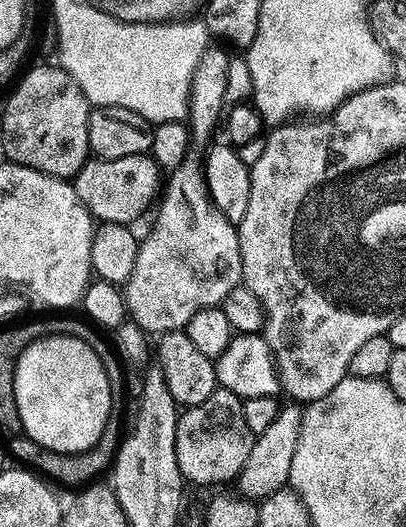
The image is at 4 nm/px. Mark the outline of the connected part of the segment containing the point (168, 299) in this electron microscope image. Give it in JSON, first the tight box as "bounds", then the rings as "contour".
{"bounds":[123,158,242,334],"contour":[[[186,158],[179,167],[168,173],[160,202],[157,217],[152,217],[149,233],[138,243],[135,270],[131,270],[131,278],[123,286],[128,315],[147,334],[184,329],[192,316],[199,314],[199,310],[218,307],[225,301],[227,294],[231,294],[231,290],[242,283],[237,225],[214,206],[202,165],[198,161],[196,164],[193,158]]]}

